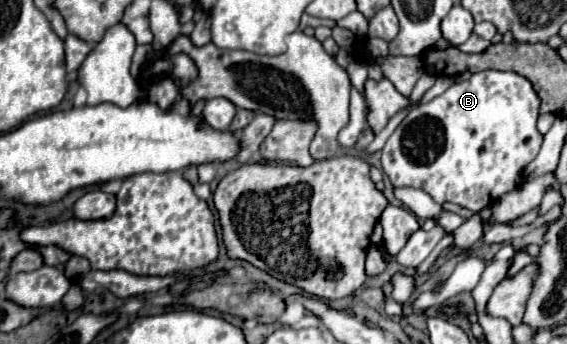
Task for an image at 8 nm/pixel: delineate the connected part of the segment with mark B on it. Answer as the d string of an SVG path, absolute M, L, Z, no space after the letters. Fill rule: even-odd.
M487 69L487 71L479 71L475 75L471 75L469 79L465 81L457 81L453 83L443 95L435 97L433 101L429 103L421 103L419 107L415 107L405 119L403 123L395 129L395 133L387 139L385 147L383 147L383 155L381 155L381 165L383 165L383 171L385 175L389 177L389 181L393 183L393 187L415 187L415 189L423 189L427 191L437 203L455 203L455 205L461 205L469 211L481 211L483 207L487 205L493 205L501 195L513 191L521 179L523 179L523 171L525 167L537 157L539 149L541 149L541 143L543 143L543 135L537 131L537 119L539 119L539 105L541 105L541 99L539 95L535 93L531 81L519 73L513 73L513 71L495 71L495 69Z

